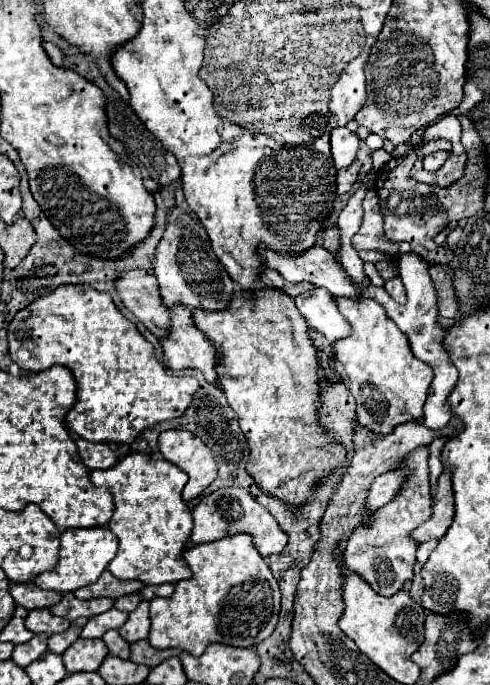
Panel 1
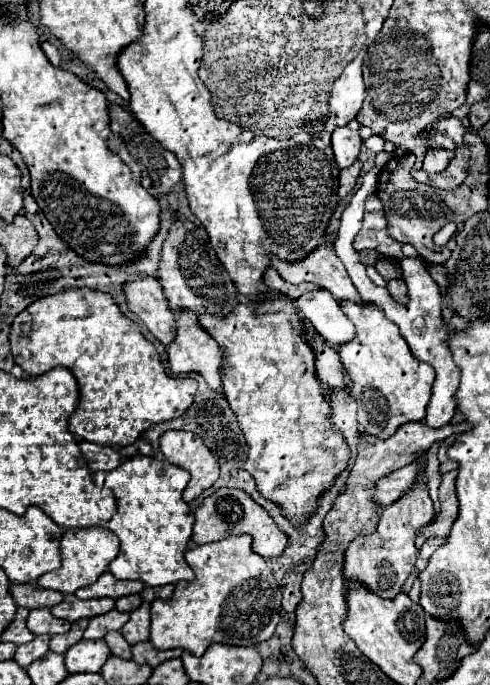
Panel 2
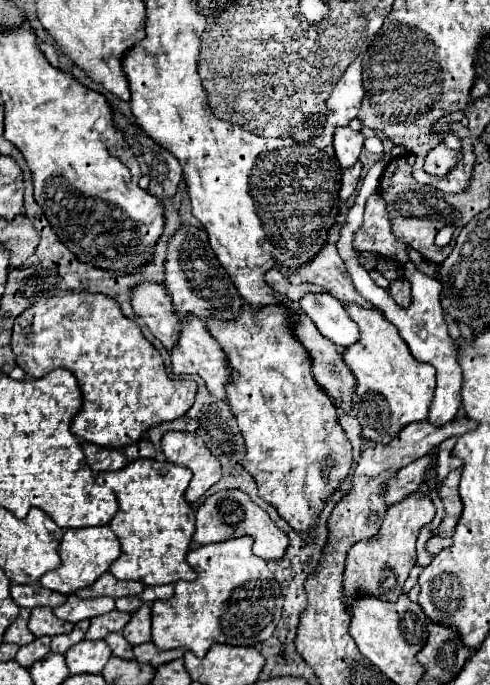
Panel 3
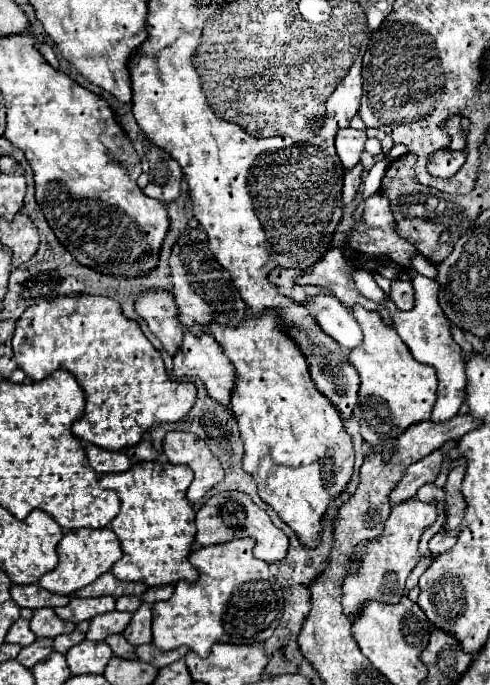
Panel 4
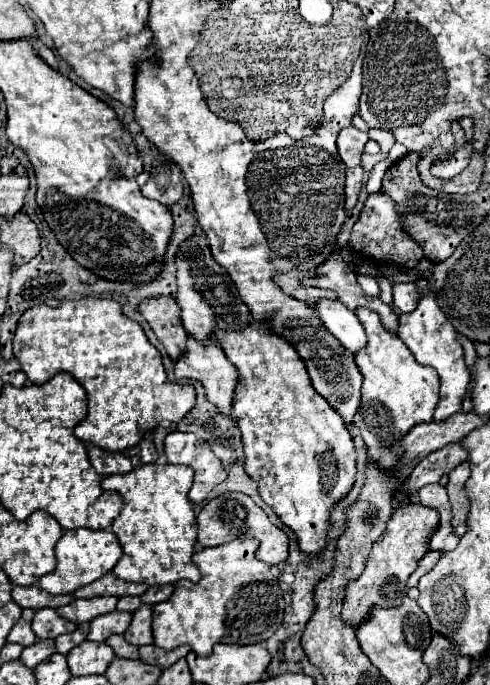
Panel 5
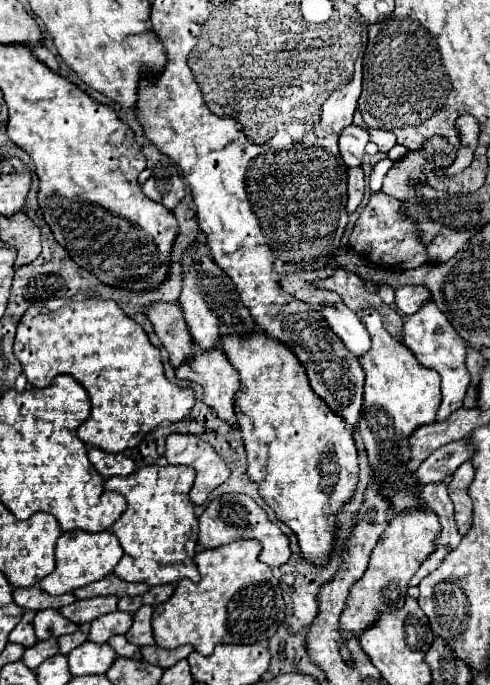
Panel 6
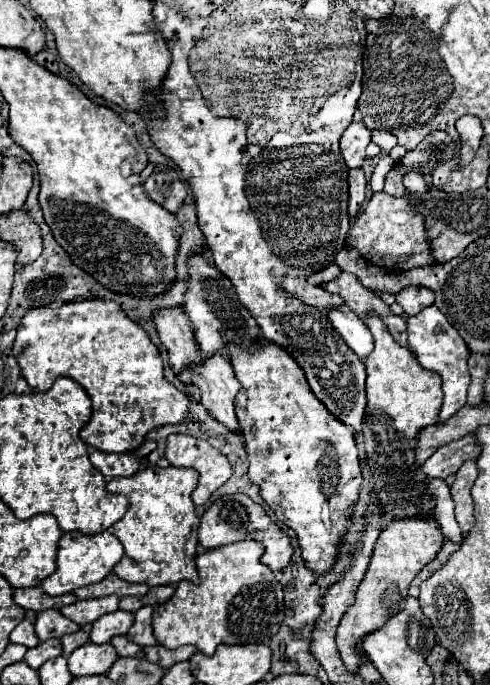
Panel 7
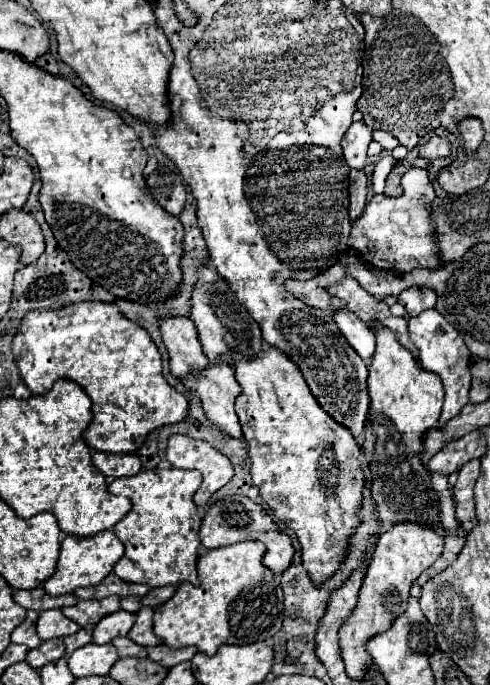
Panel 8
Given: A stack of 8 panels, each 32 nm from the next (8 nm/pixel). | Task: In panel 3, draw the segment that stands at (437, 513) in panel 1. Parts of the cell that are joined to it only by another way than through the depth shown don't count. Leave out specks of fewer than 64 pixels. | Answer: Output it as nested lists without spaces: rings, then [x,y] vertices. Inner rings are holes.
[[[456,468],[448,474],[448,478],[444,480],[444,484],[440,486],[440,498],[444,504],[444,520],[438,528],[436,534],[440,536],[452,536],[454,528],[462,516],[462,500],[458,494],[458,484],[460,484],[460,472],[462,468]]]

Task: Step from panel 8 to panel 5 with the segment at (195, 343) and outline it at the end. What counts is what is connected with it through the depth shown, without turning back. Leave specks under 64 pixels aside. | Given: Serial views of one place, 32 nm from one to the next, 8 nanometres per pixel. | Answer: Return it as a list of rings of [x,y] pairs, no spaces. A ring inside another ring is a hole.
[[[166,296],[150,298],[140,304],[140,314],[148,320],[172,362],[176,362],[186,352],[188,340],[188,332],[182,326],[178,304]]]

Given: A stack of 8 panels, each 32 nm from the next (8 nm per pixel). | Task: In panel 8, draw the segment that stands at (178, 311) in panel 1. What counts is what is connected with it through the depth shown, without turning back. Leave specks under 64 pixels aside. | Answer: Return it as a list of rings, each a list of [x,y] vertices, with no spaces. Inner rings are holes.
[[[210,364],[204,376],[188,376],[182,384],[196,392],[206,418],[230,438],[244,440],[242,428],[234,410],[234,402],[240,396],[240,384],[234,378],[234,370],[228,364]]]

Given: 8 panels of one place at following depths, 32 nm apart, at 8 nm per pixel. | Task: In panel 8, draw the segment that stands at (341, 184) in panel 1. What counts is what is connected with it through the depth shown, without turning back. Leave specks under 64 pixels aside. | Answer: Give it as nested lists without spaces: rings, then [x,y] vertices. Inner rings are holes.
[[[350,170],[350,218],[358,220],[368,196],[368,178],[362,170]]]

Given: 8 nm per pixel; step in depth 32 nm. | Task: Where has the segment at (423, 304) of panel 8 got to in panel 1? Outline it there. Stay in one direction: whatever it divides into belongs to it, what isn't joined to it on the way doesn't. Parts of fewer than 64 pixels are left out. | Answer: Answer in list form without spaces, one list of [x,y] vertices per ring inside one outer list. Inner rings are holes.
[[[390,278],[390,280],[386,280],[384,288],[388,290],[388,294],[390,294],[396,302],[400,302],[400,304],[406,302],[406,288],[404,288],[404,284],[402,284],[400,278]]]

